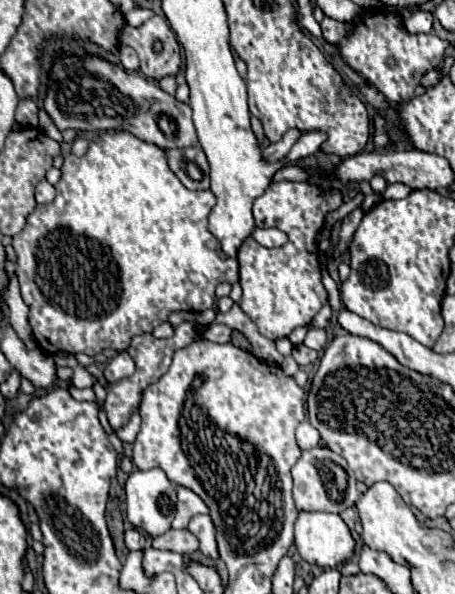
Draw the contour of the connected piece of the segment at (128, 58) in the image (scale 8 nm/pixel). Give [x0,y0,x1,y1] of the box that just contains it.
[120,47,140,71]

